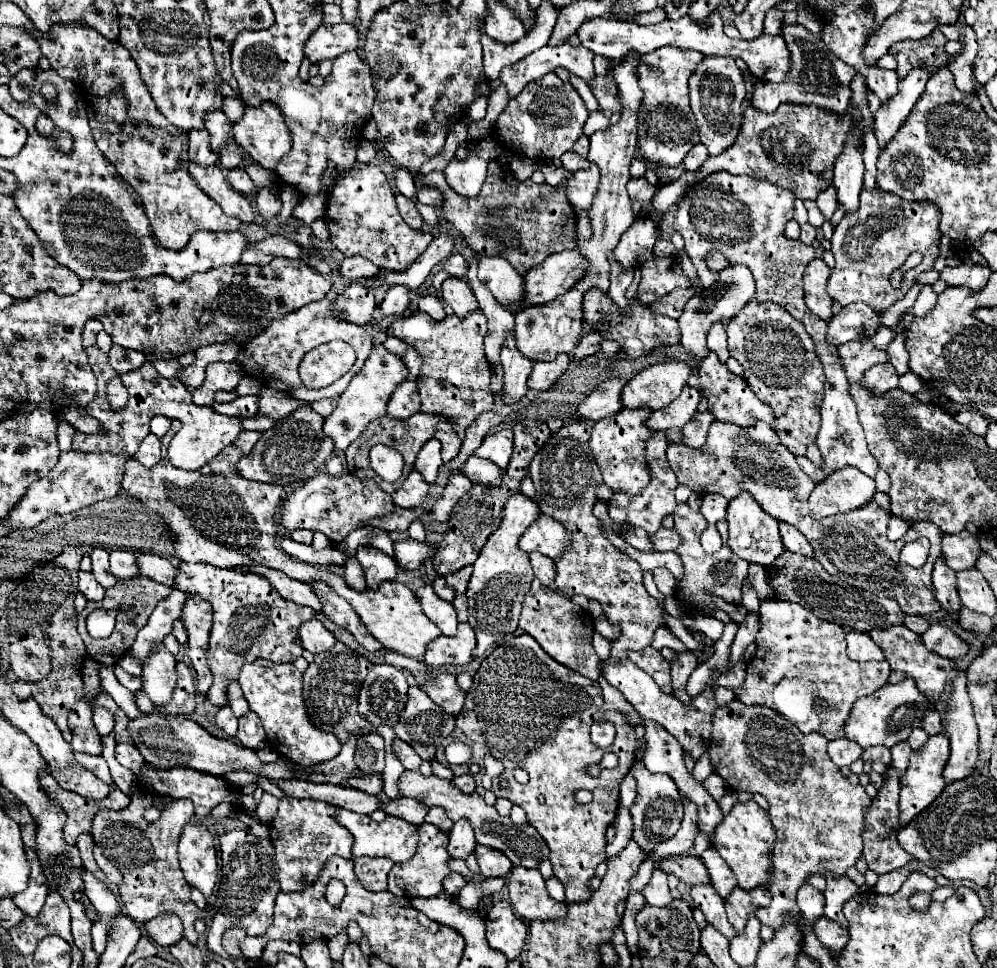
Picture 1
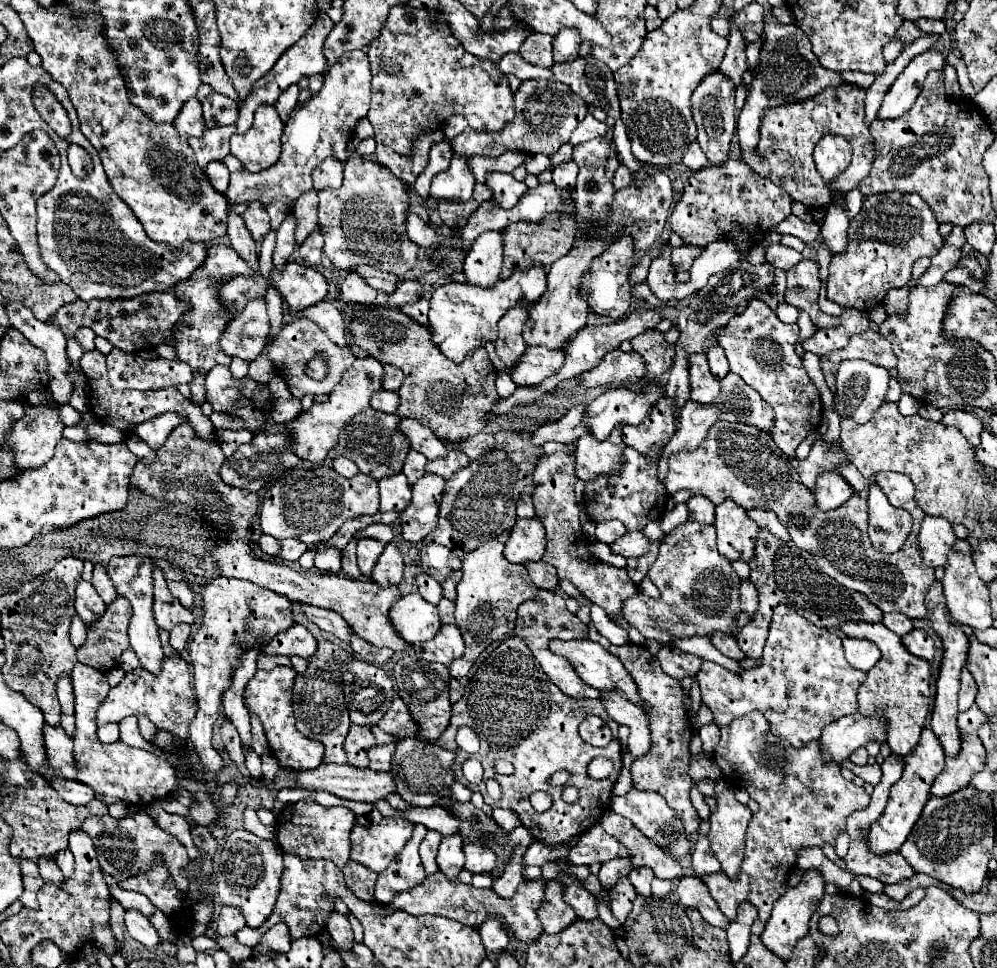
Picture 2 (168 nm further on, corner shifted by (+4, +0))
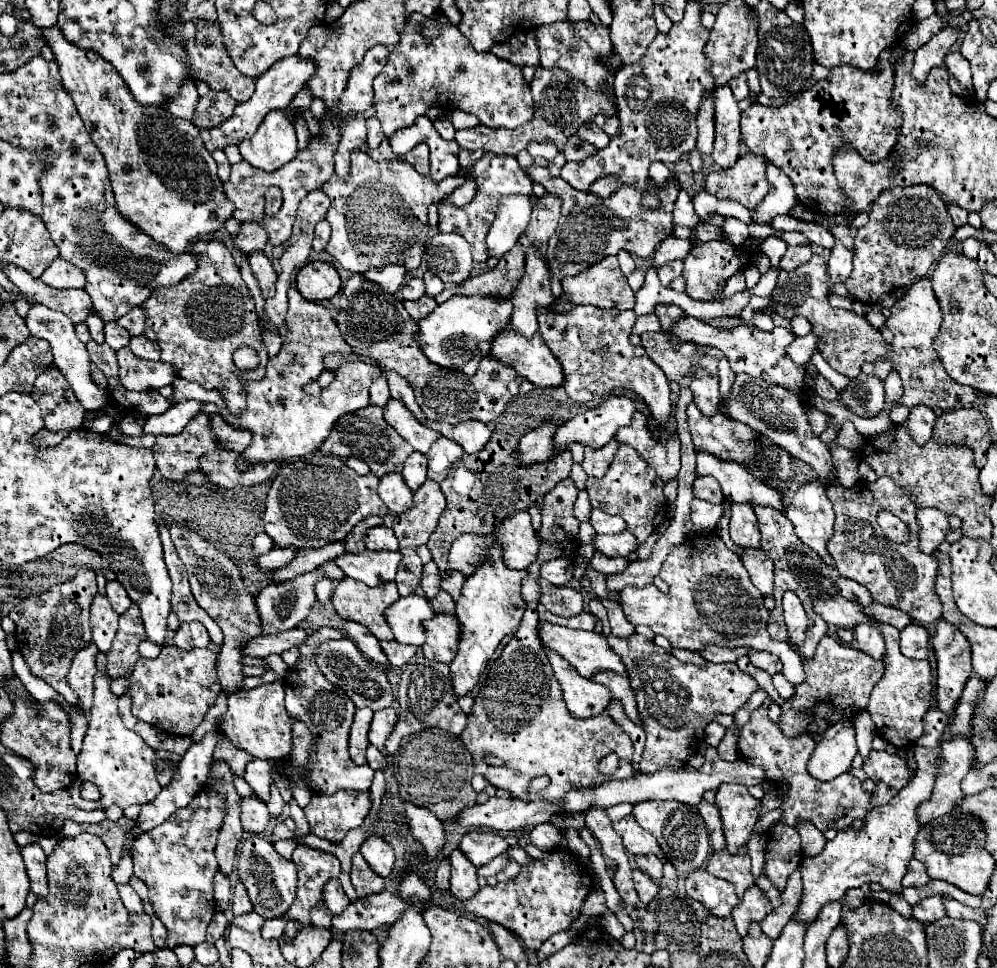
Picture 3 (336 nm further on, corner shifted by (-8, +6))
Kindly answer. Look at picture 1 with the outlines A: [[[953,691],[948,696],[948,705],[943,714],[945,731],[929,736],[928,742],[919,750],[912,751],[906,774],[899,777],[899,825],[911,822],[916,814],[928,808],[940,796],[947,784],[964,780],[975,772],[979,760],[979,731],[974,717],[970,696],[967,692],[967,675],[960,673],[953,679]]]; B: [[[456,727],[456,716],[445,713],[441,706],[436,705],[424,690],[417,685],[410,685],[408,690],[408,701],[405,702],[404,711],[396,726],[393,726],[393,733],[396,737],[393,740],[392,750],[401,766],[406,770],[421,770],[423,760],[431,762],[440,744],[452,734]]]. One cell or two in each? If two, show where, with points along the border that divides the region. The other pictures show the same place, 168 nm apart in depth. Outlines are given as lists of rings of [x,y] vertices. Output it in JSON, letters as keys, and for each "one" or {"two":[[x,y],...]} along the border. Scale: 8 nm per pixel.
{"A":{"two":[[944,731],[949,741],[949,756],[942,771],[942,777],[946,784]]},"B":{"two":[[396,737],[406,742],[422,760]]}}

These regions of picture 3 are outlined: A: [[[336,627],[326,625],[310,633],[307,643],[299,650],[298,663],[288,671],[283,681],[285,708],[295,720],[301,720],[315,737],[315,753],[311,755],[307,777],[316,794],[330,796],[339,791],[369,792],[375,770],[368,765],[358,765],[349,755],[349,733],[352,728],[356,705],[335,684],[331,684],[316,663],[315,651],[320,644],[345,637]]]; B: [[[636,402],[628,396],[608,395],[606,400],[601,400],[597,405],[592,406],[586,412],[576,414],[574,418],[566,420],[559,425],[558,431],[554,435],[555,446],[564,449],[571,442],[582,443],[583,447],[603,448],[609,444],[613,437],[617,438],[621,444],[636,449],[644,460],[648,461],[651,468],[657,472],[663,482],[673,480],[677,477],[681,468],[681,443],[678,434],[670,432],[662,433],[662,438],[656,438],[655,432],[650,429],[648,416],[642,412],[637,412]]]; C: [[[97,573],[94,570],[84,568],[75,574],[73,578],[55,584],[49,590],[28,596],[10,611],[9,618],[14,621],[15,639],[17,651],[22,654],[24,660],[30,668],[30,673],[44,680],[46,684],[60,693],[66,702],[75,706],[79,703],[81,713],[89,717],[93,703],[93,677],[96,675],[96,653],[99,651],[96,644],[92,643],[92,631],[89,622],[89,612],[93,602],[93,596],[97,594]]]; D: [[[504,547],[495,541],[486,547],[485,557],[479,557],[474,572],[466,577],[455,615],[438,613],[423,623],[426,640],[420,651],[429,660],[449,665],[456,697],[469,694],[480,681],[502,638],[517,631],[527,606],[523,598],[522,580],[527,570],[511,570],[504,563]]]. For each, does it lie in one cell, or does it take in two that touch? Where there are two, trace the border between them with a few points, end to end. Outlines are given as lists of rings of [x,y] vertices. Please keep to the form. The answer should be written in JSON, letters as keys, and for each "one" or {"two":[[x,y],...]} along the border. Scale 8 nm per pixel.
{"A":"one","B":{"two":[[636,411],[631,421],[624,425],[615,436]]},"C":{"two":[[91,643],[83,647],[73,657],[66,675],[68,686],[76,694],[78,702]]},"D":{"two":[[455,614],[460,625],[461,638],[457,644],[455,656],[449,665]]}}

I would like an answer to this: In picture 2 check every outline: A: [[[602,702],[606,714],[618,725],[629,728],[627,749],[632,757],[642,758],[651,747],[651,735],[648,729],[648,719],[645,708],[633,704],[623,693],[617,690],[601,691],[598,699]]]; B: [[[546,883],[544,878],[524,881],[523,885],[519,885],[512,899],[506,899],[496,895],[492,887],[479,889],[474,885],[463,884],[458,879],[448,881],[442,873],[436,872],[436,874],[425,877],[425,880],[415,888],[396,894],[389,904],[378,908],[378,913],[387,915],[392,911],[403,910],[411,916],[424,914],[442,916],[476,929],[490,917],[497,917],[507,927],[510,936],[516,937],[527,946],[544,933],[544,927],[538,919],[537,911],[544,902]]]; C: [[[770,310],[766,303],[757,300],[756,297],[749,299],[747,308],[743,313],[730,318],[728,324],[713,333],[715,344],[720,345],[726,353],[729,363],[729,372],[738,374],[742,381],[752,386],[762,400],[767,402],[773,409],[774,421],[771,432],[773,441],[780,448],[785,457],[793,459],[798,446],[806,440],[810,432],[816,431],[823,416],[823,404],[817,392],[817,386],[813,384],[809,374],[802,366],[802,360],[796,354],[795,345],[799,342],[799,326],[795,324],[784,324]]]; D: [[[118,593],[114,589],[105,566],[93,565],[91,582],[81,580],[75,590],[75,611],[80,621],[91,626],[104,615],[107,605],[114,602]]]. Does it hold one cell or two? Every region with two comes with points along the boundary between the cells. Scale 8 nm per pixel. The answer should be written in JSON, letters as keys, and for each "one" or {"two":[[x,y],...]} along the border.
{"A":"one","B":"one","C":"one","D":{"two":[[91,582],[90,584],[106,605]]}}

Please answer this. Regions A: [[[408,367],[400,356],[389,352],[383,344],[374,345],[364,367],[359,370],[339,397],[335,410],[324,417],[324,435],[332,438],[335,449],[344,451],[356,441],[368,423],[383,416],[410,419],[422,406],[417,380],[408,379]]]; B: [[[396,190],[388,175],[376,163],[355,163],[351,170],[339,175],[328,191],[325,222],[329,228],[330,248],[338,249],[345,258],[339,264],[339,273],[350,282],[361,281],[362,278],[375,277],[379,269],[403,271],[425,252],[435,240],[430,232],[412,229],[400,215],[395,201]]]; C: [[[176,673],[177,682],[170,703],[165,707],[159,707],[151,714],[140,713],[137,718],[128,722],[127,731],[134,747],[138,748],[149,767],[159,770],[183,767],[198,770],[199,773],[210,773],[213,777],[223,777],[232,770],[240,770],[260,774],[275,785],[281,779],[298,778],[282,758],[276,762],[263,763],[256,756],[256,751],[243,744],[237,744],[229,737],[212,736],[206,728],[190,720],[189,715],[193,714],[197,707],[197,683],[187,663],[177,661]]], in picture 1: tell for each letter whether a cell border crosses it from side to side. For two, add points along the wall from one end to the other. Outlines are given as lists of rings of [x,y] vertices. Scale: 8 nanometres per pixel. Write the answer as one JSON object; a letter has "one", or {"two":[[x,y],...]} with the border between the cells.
{"A":{"two":[[407,379],[393,391],[387,400],[387,415]]},"B":{"two":[[345,257],[358,254],[372,261],[379,268]]},"C":{"two":[[157,710],[162,713],[183,714],[188,717]]}}

